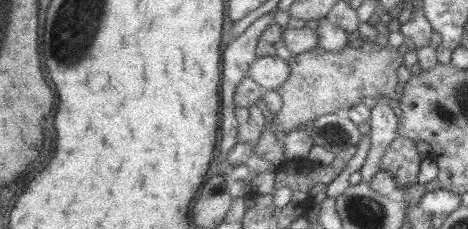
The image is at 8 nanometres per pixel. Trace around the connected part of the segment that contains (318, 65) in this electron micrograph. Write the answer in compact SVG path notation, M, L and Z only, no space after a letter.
M362 43L360 47L344 47L344 51L326 51L320 46L311 47L308 51L291 55L287 60L290 71L288 77L277 87L275 92L281 97L281 108L274 113L274 121L284 133L296 130L298 125L313 121L320 115L343 113L361 103L364 97L388 98L399 100L403 93L403 85L398 81L396 70L403 63L403 55L396 47L378 45L378 43Z

